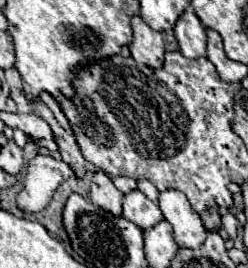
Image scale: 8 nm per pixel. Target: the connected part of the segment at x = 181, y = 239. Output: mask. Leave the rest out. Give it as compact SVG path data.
M168 189L160 193L160 211L164 219L174 229L174 239L178 247L196 249L202 247L204 235L208 233L200 215L192 209L186 195L174 189Z

